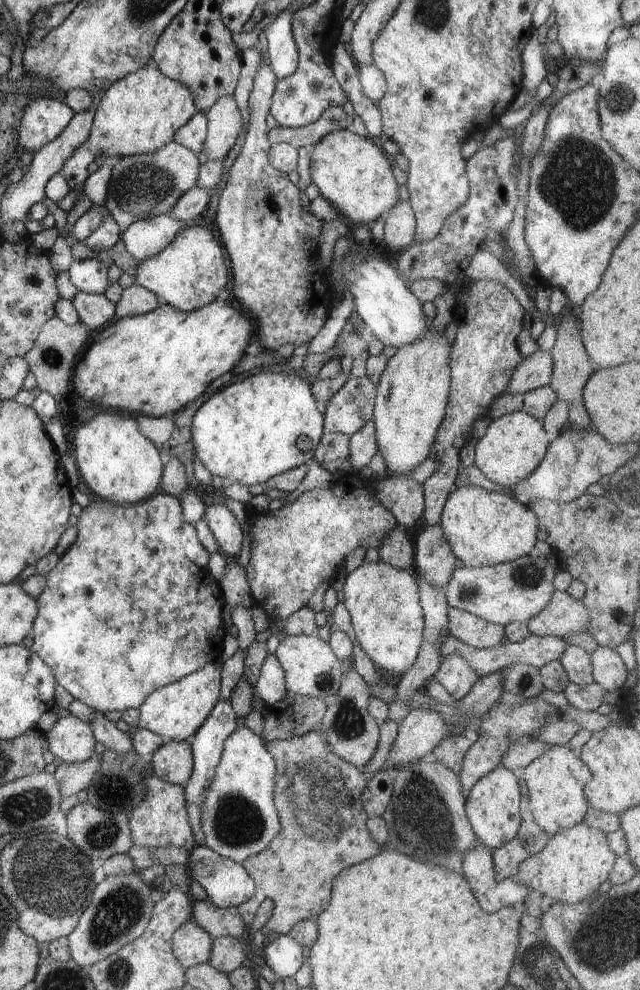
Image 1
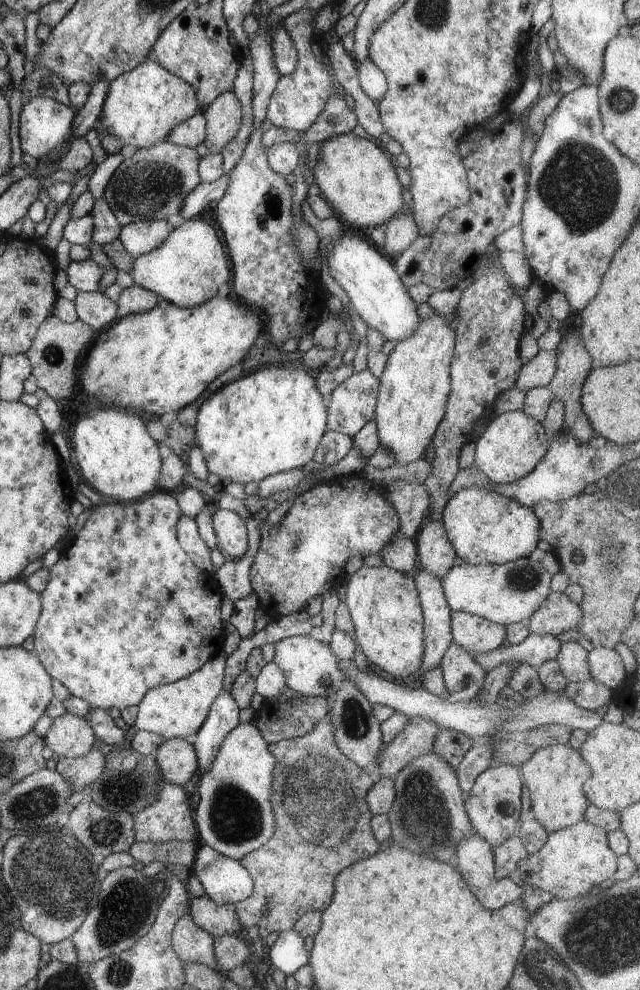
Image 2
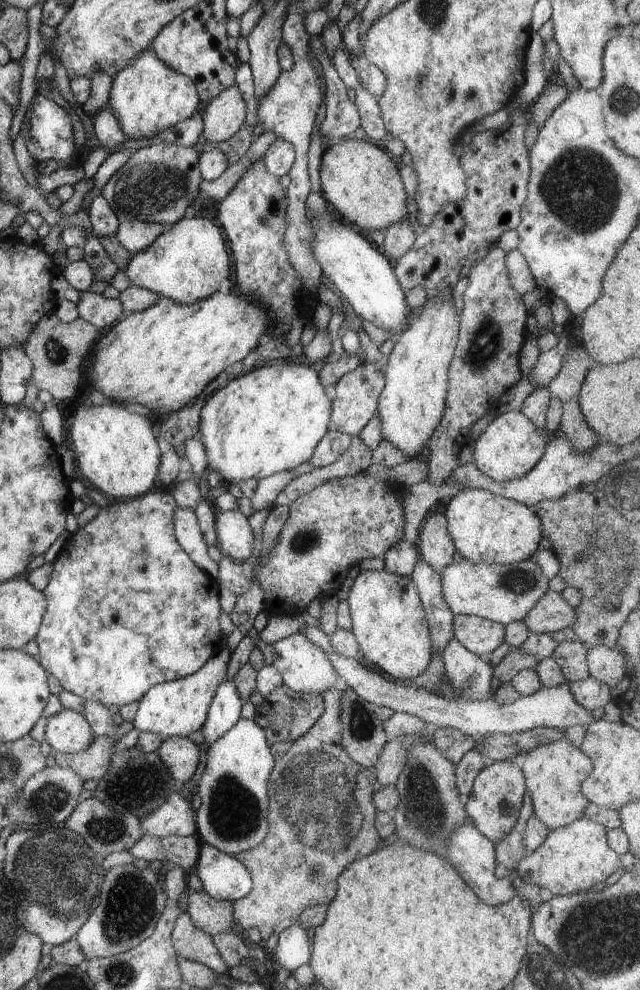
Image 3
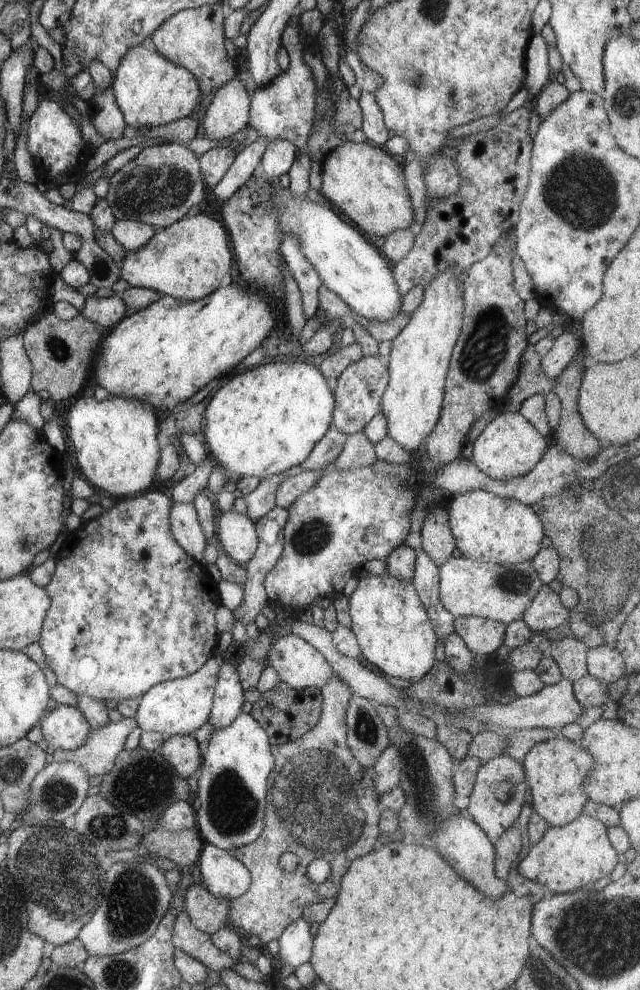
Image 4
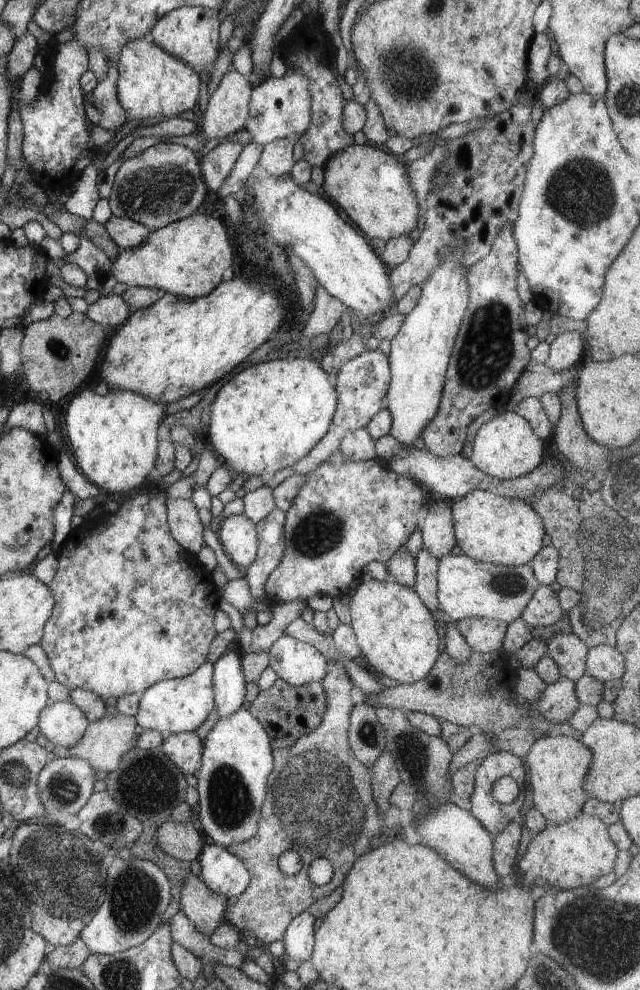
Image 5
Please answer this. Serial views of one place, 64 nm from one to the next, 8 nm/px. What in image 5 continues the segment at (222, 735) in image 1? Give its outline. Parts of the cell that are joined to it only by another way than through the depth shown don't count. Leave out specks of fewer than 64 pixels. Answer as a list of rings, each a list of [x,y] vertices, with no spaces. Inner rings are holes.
[[[236,652],[224,653],[213,664],[215,707],[219,718],[234,714],[242,708],[246,681],[241,659]]]

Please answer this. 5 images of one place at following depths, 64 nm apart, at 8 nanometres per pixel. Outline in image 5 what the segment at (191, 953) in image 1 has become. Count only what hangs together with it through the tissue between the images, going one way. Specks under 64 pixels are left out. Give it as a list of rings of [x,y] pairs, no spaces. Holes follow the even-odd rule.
[[[180,910],[171,920],[171,935],[175,944],[195,954],[204,964],[223,965],[240,969],[246,962],[244,949],[229,951],[214,946],[208,936],[198,932],[191,920]]]

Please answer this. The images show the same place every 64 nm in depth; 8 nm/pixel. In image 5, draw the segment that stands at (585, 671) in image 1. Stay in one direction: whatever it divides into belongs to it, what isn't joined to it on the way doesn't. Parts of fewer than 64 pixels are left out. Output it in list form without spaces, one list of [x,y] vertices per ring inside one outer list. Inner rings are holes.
[[[560,633],[548,640],[546,656],[554,659],[562,677],[577,681],[585,675],[589,648],[574,633]]]

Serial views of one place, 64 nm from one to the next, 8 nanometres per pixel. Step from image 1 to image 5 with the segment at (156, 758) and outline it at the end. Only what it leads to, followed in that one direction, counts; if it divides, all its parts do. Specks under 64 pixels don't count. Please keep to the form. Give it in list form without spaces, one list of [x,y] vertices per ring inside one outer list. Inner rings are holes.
[[[183,732],[168,736],[161,744],[162,752],[185,774],[196,774],[201,765],[202,742],[197,734]]]

